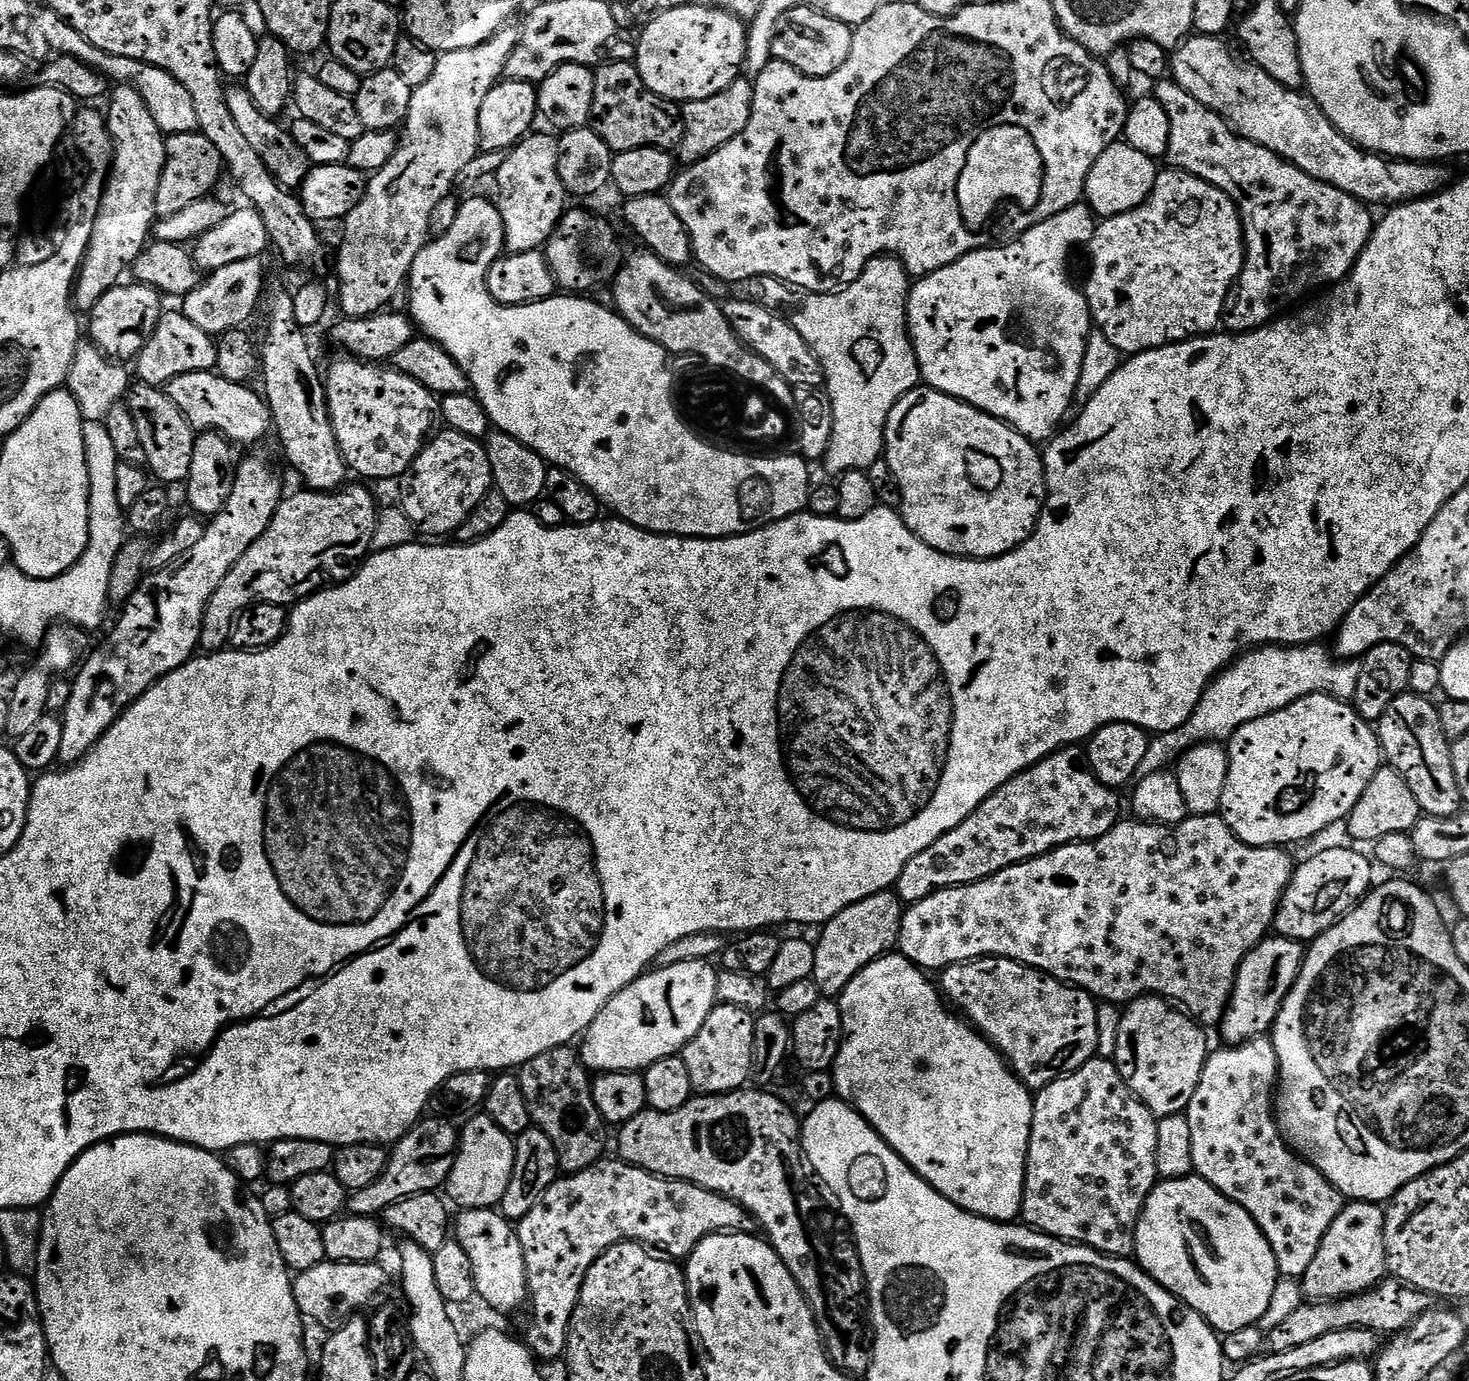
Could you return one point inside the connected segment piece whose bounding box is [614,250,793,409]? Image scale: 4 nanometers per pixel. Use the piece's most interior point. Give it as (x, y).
(655, 299)

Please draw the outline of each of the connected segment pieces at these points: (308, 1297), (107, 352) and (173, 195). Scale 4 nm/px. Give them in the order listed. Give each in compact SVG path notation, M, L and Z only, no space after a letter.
M324 1259L311 1270L295 1273L292 1282L292 1293L300 1315L305 1321L321 1324L327 1330L341 1328L347 1320L363 1313L364 1307L371 1302L388 1284L388 1276L380 1269L379 1263L359 1264L358 1262L334 1262Z
M128 283L111 288L93 306L90 313L92 321L86 324L87 331L88 328L92 331L91 343L95 344L105 356L109 356L111 360L117 362L135 361L136 355L142 350L142 346L146 346L150 334L154 334L162 315L162 307L160 308L161 293L154 288L147 288L145 284Z
M199 130L190 134L174 134L164 141L166 146L166 166L160 175L158 198L156 199L157 217L178 214L178 210L186 210L193 202L198 202L203 196L213 195L217 190L216 183L220 175L225 175L224 160L218 154L214 142L206 138Z

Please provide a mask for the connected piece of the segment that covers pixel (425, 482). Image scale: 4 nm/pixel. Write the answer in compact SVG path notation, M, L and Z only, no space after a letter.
M441 431L433 435L418 454L403 477L402 507L417 533L428 538L444 538L462 527L468 516L493 487L488 449L479 440L472 440L461 432Z

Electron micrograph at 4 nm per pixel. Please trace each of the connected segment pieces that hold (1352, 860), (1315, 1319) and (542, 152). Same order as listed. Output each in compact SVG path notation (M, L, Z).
M1328 848L1305 864L1297 863L1276 911L1275 931L1287 940L1311 942L1319 938L1372 891L1372 866L1368 856L1352 848Z
M1385 1278L1369 1292L1360 1292L1357 1296L1345 1296L1342 1300L1305 1302L1298 1306L1298 1310L1294 1310L1294 1314L1290 1314L1290 1318L1286 1318L1282 1326L1274 1326L1274 1330L1267 1333L1266 1348L1268 1352L1294 1350L1294 1346L1314 1342L1314 1338L1322 1338L1322 1334L1347 1328L1365 1328L1367 1332L1377 1334L1400 1334L1411 1328L1419 1316L1431 1311L1433 1307L1434 1298L1428 1292L1402 1286L1395 1278Z
M529 134L508 152L506 162L496 172L494 185L500 197L495 197L494 203L502 214L502 226L504 227L504 247L509 253L514 252L535 252L543 249L548 239L554 234L558 222L563 218L566 211L564 199L564 183L558 174L558 150L556 149L557 137L536 136Z

